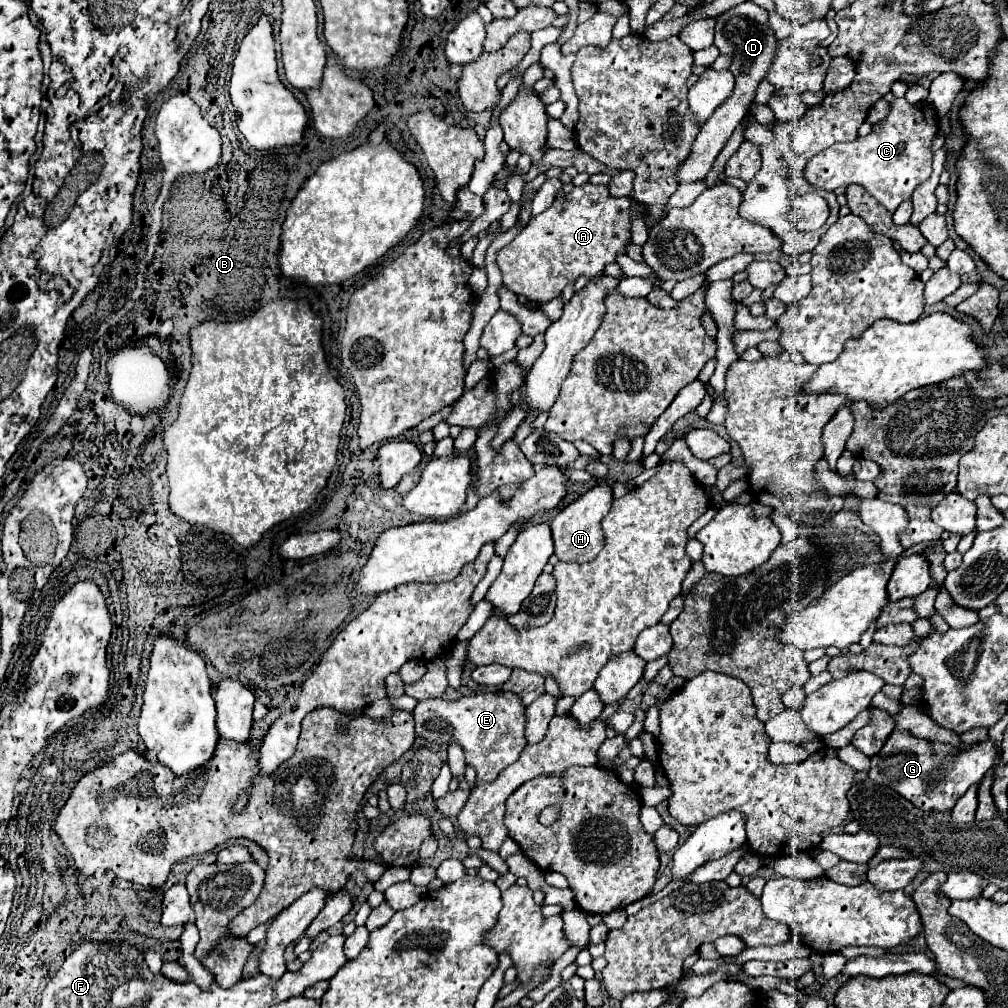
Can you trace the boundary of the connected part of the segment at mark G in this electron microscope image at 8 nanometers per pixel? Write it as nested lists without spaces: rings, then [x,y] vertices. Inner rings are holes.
[[[892,732],[884,748],[872,758],[872,768],[868,772],[870,780],[880,786],[896,790],[900,796],[910,800],[920,810],[952,810],[956,800],[968,790],[968,786],[982,780],[986,770],[994,764],[996,750],[992,740],[976,746],[942,746],[938,742],[926,742],[910,736],[908,732]]]

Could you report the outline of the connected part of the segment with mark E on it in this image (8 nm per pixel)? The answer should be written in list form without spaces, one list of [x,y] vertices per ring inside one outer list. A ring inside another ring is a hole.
[[[476,692],[466,694],[460,700],[424,700],[414,710],[416,736],[448,746],[452,740],[458,742],[466,754],[466,764],[476,770],[478,782],[492,782],[498,774],[514,764],[520,752],[528,746],[526,742],[526,706],[514,692]]]

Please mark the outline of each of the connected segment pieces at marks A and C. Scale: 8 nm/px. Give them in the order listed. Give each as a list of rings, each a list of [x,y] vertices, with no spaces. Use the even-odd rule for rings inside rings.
[[[590,182],[574,188],[570,194],[564,194],[552,202],[548,210],[530,218],[528,226],[498,252],[498,266],[502,270],[502,280],[508,290],[514,294],[522,294],[532,302],[550,302],[558,298],[568,282],[576,282],[580,276],[588,280],[596,280],[604,276],[606,264],[614,264],[618,254],[626,254],[626,246],[632,242],[632,216],[630,208],[636,206],[640,218],[648,226],[652,220],[648,216],[648,208],[642,202],[634,202],[632,198],[614,198],[608,192],[608,186],[594,186]]]
[[[894,98],[892,112],[874,124],[872,134],[816,154],[806,168],[806,178],[822,190],[836,190],[848,184],[864,186],[886,210],[894,212],[900,202],[910,200],[912,192],[932,174],[930,144],[936,136],[936,112],[928,102],[910,104],[906,98]]]

